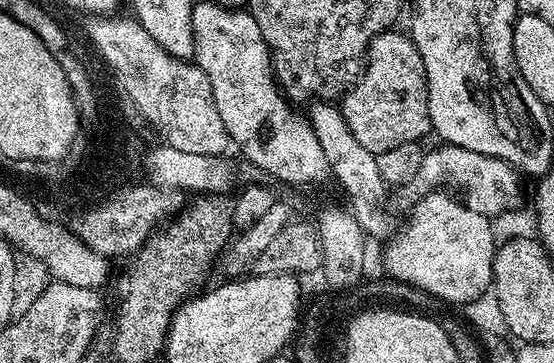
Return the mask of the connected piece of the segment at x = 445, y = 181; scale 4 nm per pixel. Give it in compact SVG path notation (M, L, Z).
M441 144L438 147L438 150L433 150L430 154L428 151L422 157L419 172L407 187L408 193L420 196L440 191L442 188L461 190L457 192L465 205L490 220L496 219L496 214L505 214L508 210L516 208L517 197L521 194L522 179L509 162L499 160L495 156L483 156L483 152L475 152L471 148L459 148L448 144Z

